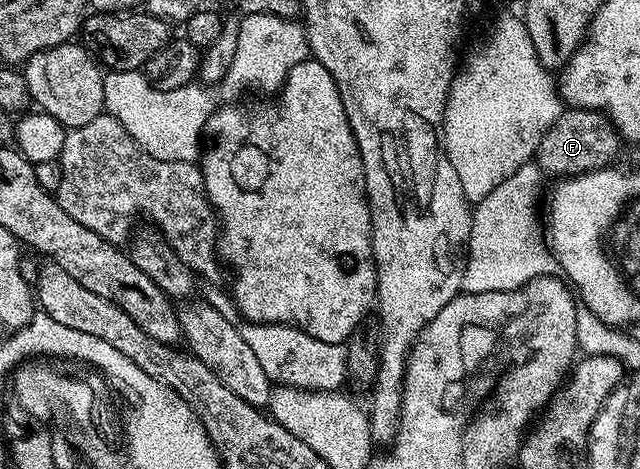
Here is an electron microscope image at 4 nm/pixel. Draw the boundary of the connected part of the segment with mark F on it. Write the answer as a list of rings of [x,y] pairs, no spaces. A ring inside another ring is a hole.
[[[572,107],[564,111],[555,125],[541,138],[537,164],[548,177],[580,176],[582,172],[595,172],[599,168],[614,165],[619,144],[621,145],[620,134],[606,112],[594,108]]]

